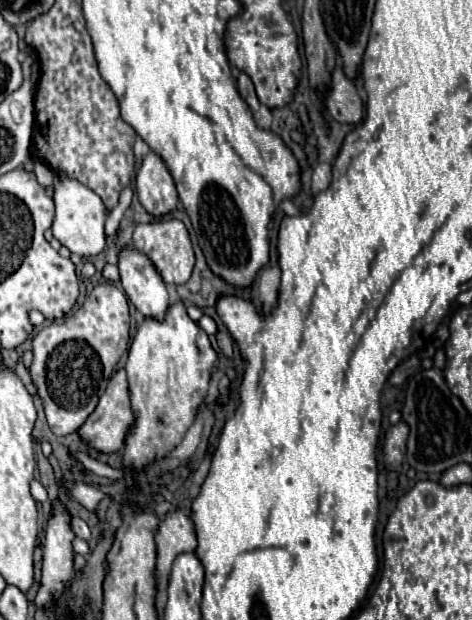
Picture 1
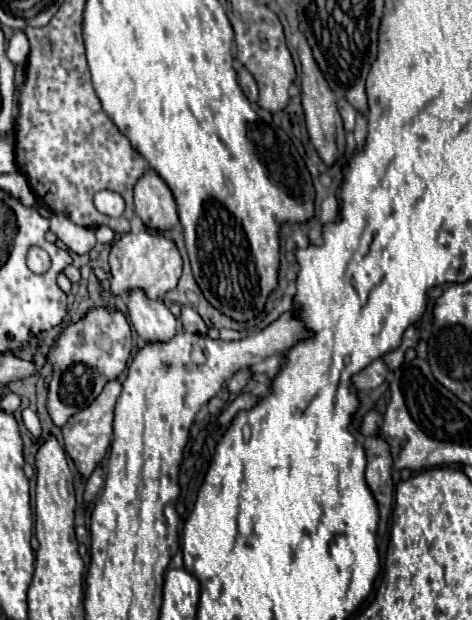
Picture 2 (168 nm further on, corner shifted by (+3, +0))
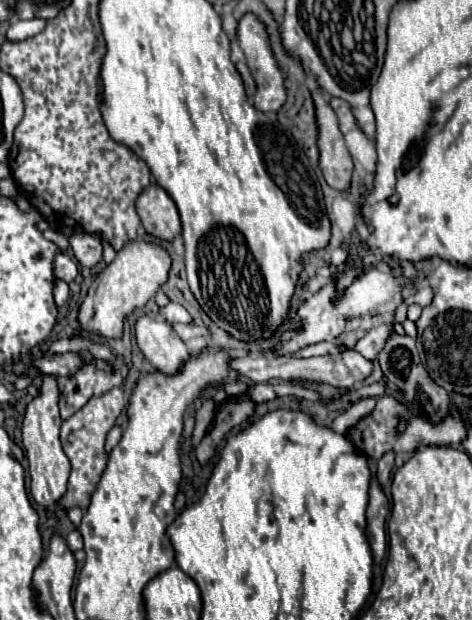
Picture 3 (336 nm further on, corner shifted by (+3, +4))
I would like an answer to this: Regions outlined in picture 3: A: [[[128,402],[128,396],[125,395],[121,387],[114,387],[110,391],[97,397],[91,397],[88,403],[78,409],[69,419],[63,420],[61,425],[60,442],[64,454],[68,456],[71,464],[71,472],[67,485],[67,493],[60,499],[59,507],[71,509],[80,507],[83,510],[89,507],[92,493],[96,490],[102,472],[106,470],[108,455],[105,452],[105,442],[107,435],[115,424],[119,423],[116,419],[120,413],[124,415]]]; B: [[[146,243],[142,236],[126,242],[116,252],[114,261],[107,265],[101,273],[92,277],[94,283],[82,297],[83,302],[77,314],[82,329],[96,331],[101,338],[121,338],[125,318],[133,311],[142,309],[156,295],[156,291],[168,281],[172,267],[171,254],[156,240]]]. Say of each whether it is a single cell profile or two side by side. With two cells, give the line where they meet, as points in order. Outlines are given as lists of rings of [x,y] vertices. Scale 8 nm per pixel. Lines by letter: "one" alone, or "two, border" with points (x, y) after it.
A: one
B: one

